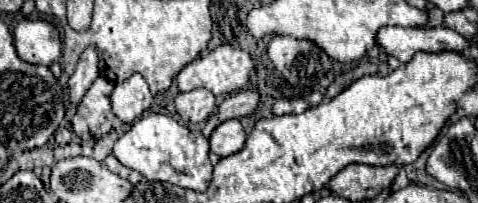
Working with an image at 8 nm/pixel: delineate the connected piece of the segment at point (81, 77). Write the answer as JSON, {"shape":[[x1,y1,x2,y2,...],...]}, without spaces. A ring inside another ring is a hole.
{"shape":[[86,48,76,64,74,74,68,80,68,102,72,106,78,106,78,102,82,100,82,96,96,78,98,78,98,54,96,48]]}

